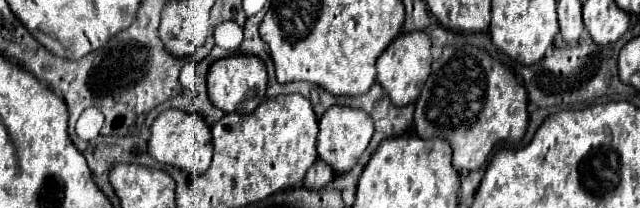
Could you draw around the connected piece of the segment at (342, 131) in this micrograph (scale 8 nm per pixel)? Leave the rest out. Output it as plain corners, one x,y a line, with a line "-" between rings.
331,107
319,121
319,135
317,135
317,153
337,175
347,173
355,167
361,153
367,149
373,137
373,119
369,113
351,107

